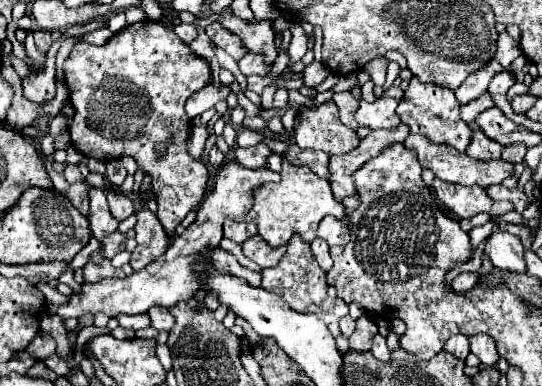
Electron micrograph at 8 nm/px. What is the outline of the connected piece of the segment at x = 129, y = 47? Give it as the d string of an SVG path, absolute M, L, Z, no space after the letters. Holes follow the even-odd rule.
M141 20L113 34L103 46L75 44L63 70L75 110L69 124L71 144L83 156L103 162L121 158L123 154L133 156L137 166L151 176L157 218L167 234L173 236L185 214L201 202L209 178L207 166L187 150L191 118L185 114L187 98L213 80L209 62L193 54L161 22ZM155 144L165 144L163 156L157 156Z

